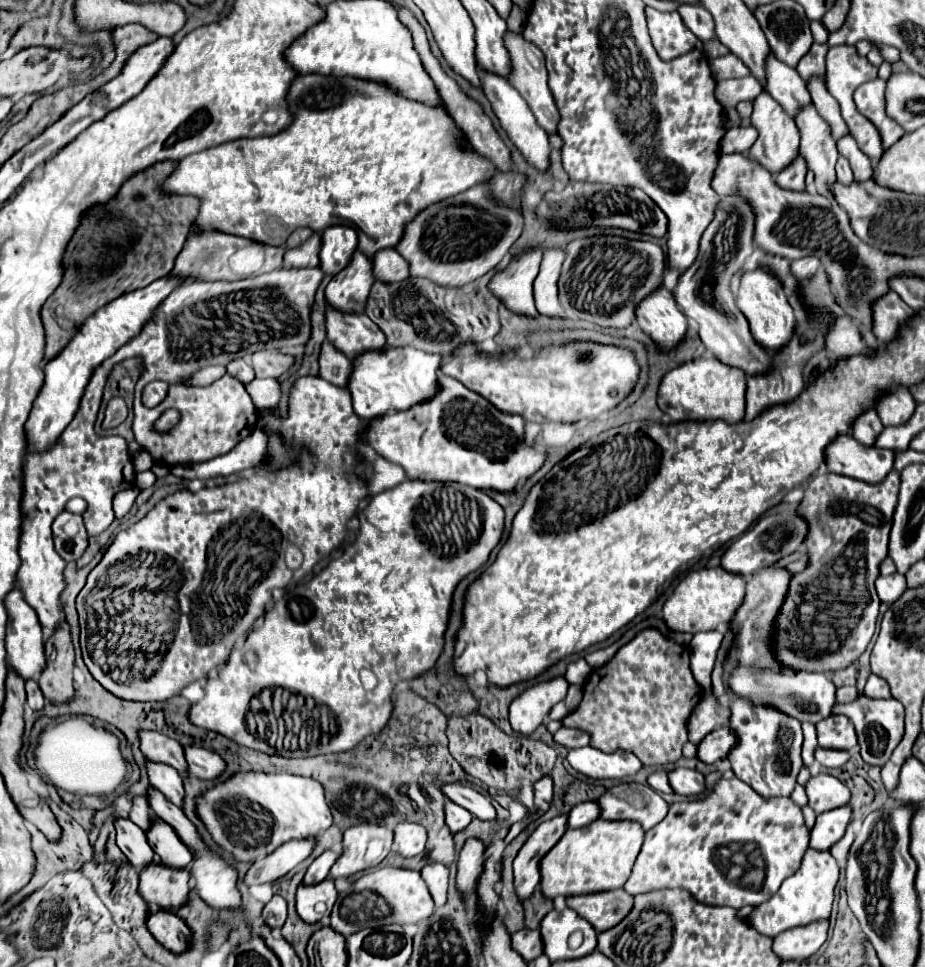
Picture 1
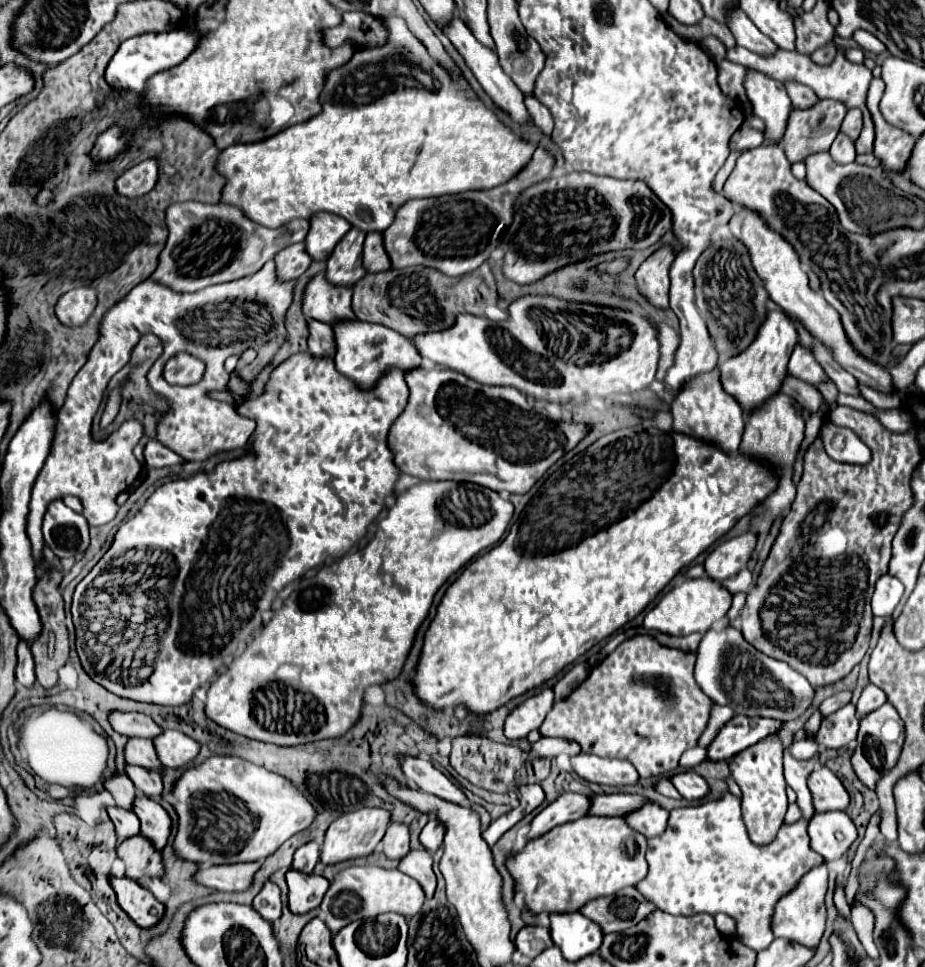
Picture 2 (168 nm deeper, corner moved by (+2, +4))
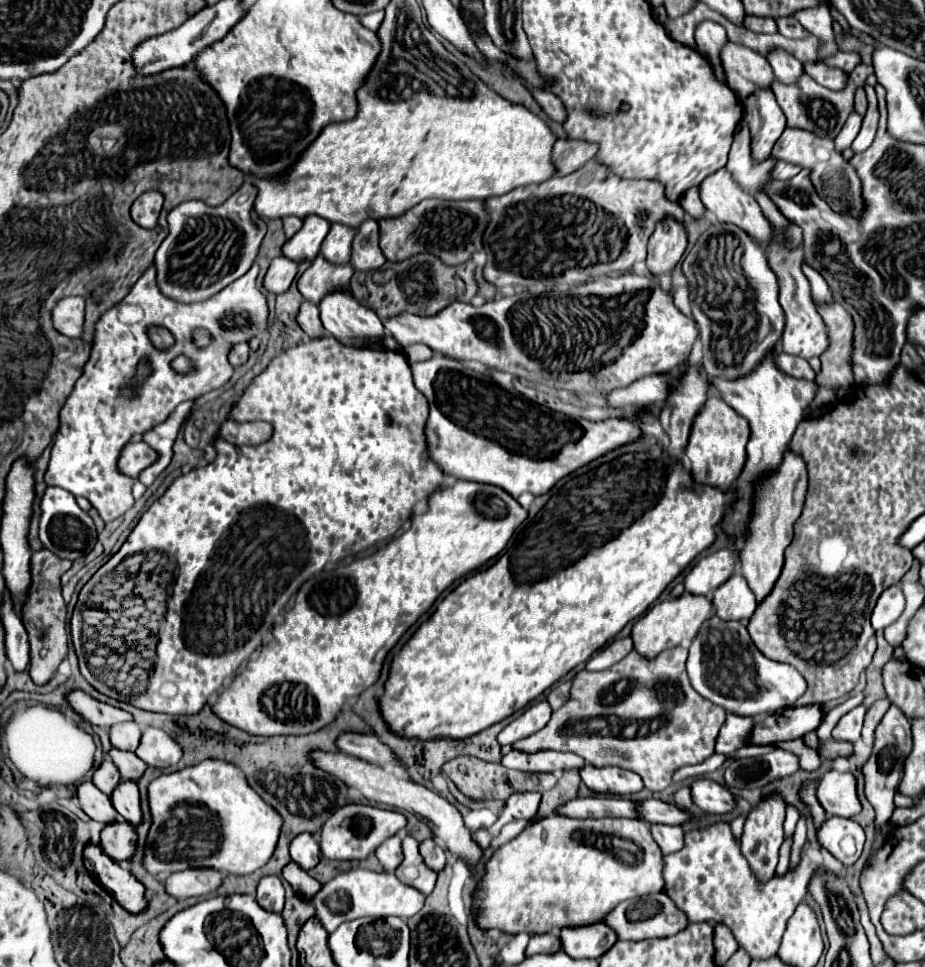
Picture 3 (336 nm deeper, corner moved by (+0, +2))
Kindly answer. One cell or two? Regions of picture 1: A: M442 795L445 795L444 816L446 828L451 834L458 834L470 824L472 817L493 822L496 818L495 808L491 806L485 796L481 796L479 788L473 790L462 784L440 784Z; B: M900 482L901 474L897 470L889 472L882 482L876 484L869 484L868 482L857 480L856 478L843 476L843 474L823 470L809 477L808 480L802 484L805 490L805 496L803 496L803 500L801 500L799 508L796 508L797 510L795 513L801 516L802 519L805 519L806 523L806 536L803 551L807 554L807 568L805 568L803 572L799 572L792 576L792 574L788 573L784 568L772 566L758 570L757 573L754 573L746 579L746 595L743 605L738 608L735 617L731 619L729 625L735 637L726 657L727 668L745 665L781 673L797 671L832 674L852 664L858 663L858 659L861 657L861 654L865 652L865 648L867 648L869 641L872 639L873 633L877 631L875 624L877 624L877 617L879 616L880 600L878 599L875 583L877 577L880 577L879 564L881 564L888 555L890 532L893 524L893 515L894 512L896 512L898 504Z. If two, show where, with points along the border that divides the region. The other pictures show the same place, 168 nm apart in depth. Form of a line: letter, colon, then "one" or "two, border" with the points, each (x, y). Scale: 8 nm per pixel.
A: two, border (446, 799), (450, 799), (464, 807), (472, 816)
B: two, border (792, 576), (774, 617), (769, 636), (769, 646), (774, 659), (788, 671)

